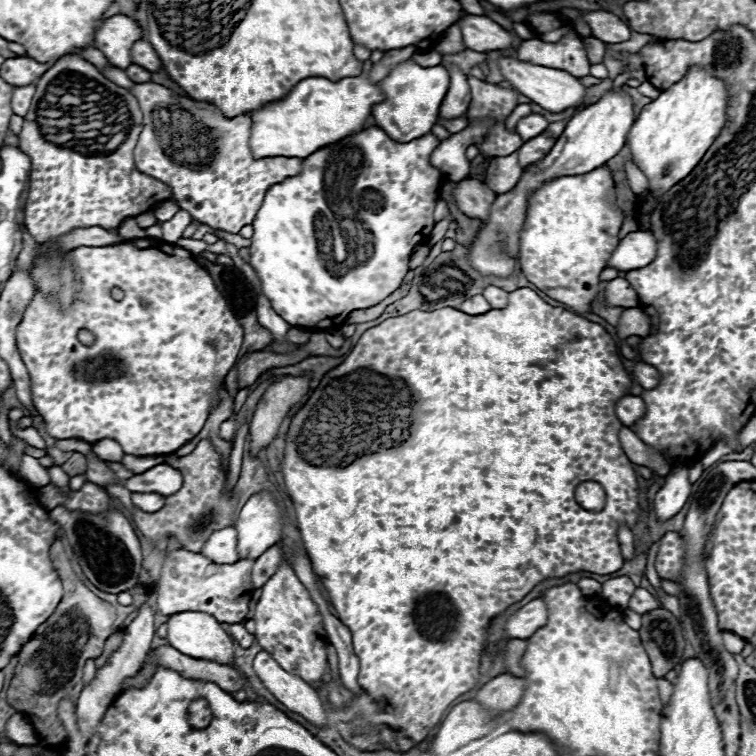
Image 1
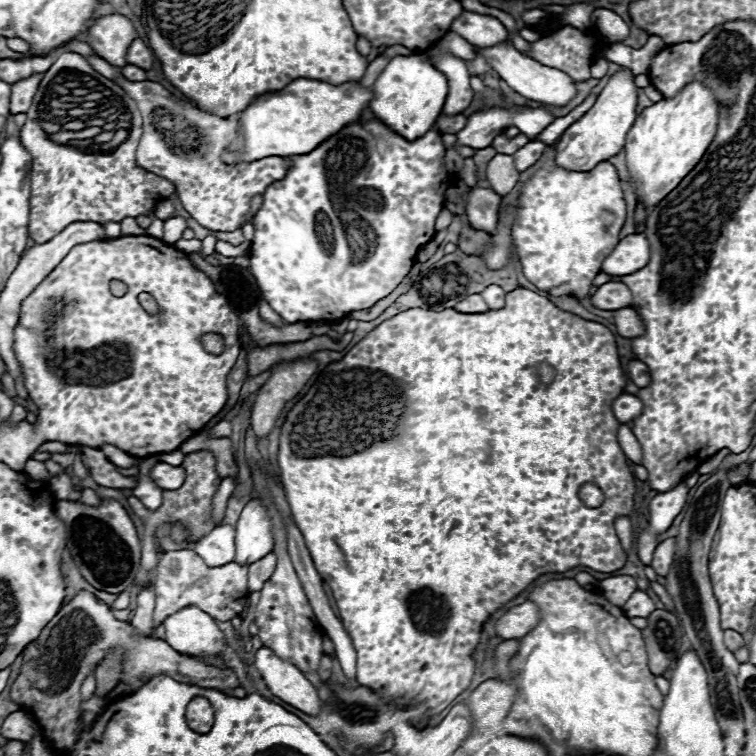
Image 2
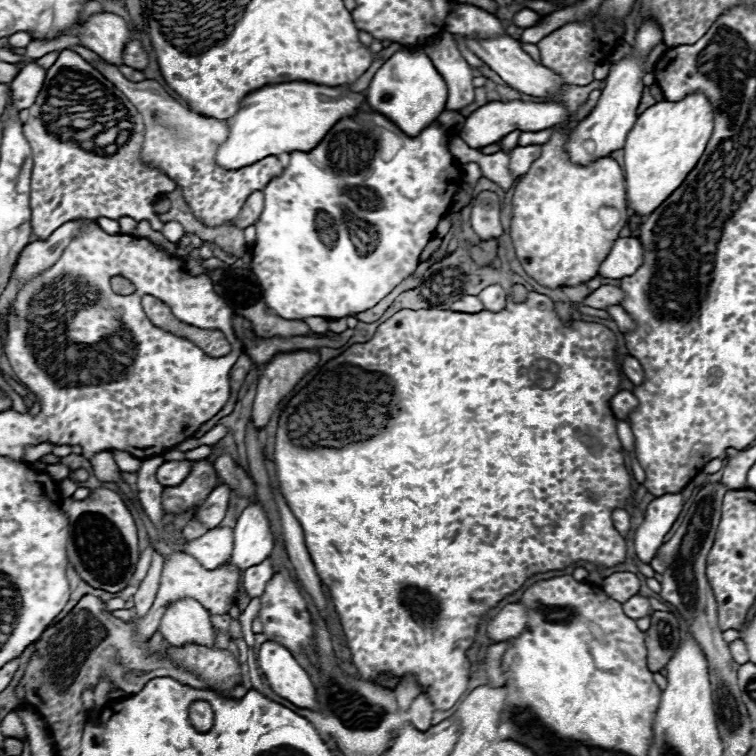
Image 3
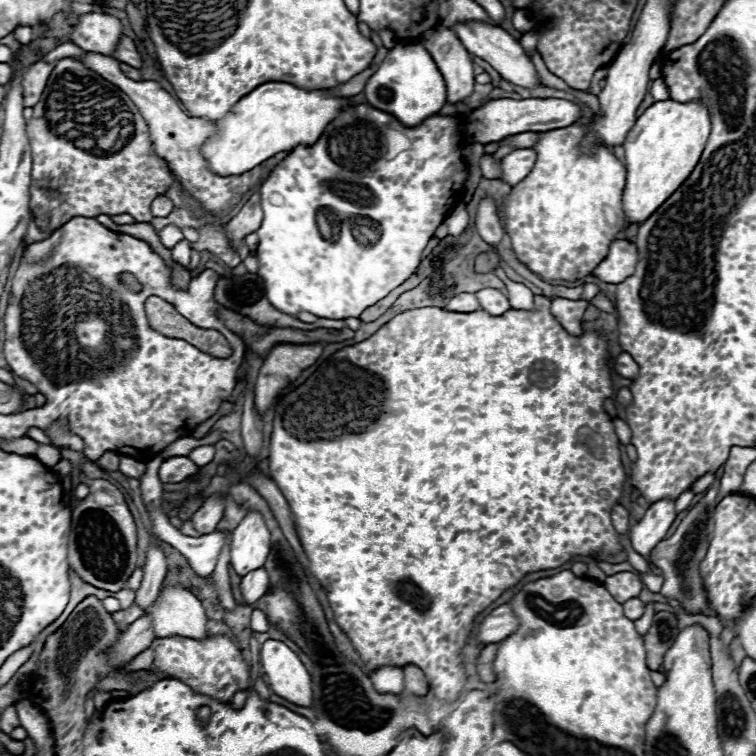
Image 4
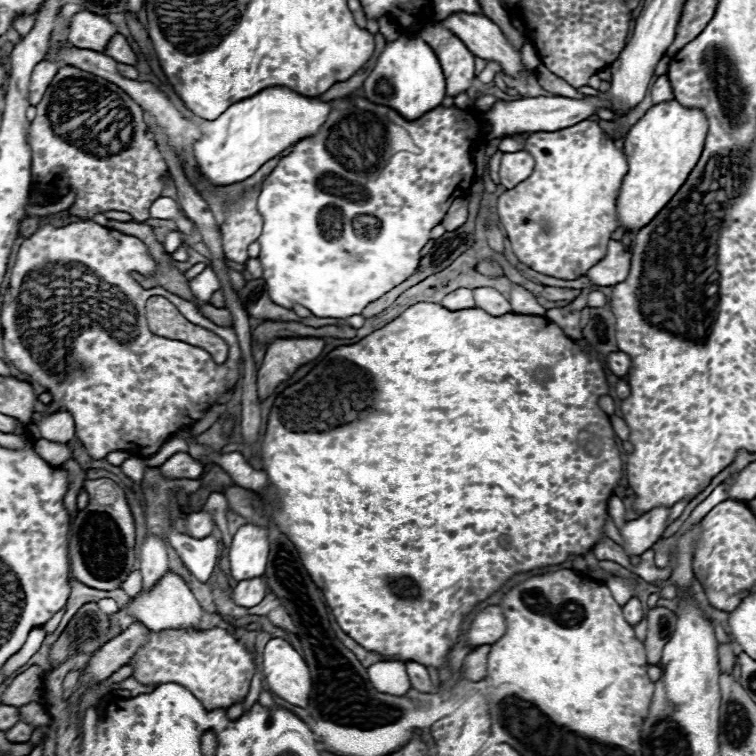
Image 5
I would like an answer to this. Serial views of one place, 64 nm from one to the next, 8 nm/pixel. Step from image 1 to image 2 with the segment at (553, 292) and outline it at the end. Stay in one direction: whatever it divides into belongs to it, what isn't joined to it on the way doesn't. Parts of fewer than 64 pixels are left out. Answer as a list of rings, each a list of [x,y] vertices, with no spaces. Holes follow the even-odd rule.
[[[548,146],[540,158],[540,170],[520,190],[518,218],[512,230],[516,254],[520,258],[524,276],[534,286],[546,290],[552,296],[568,296],[574,300],[584,300],[590,296],[592,282],[598,276],[604,258],[614,250],[614,246],[620,240],[618,234],[626,218],[626,204],[622,198],[616,168],[610,162],[600,162],[596,168],[588,172],[568,172],[556,168],[552,158],[554,146]]]

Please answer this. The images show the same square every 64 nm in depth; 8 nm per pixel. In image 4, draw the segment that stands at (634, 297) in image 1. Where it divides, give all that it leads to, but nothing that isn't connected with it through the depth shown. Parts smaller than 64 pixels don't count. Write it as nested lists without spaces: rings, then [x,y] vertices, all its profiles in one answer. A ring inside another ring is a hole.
[[[554,298],[552,300],[552,314],[554,318],[568,330],[568,332],[578,332],[580,328],[580,318],[582,312],[590,306],[586,300],[566,300],[566,298]]]

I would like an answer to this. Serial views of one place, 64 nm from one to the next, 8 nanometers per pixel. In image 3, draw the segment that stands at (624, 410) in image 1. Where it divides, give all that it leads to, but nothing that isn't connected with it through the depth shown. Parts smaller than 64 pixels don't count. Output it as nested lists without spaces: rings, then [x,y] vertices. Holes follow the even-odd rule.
[[[622,390],[622,392],[618,392],[618,394],[612,398],[610,404],[612,404],[612,412],[616,414],[616,418],[618,418],[618,420],[626,420],[626,418],[630,416],[630,412],[636,410],[638,400],[634,398],[632,392]]]

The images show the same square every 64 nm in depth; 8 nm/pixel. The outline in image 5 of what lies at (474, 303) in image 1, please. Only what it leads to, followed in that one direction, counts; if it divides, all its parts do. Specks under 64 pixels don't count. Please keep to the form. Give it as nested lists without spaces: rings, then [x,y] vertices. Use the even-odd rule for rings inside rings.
[[[460,288],[460,290],[452,292],[452,294],[448,294],[448,296],[442,300],[442,306],[448,308],[448,310],[466,310],[466,308],[474,308],[472,290]]]

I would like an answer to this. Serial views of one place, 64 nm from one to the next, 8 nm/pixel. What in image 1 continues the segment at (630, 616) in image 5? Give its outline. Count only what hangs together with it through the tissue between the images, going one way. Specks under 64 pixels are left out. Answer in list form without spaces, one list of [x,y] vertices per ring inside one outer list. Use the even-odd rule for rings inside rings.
[[[636,588],[634,596],[632,596],[630,604],[628,604],[628,608],[634,610],[634,612],[638,612],[638,614],[646,614],[646,612],[658,608],[658,606],[660,606],[660,602],[656,600],[656,596],[650,594],[650,592],[644,590],[644,588]]]

